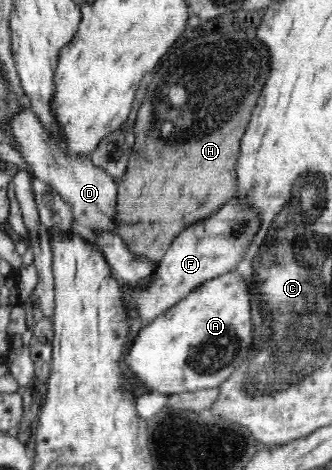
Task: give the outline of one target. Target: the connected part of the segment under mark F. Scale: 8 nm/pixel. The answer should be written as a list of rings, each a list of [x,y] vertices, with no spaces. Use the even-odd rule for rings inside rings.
[[[240,198],[225,202],[215,214],[185,226],[173,239],[169,250],[157,264],[155,278],[144,288],[134,288],[133,308],[145,324],[158,318],[165,311],[177,305],[197,286],[205,284],[211,278],[223,276],[234,270],[243,258],[247,245],[251,242],[260,225],[259,213],[246,206]]]

